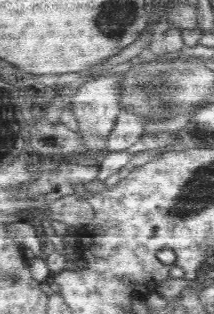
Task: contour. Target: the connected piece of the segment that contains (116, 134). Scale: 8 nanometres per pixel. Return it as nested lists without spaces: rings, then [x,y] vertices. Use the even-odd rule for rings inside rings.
[[[133,110],[121,111],[121,115],[133,115],[133,117],[119,117],[117,125],[106,139],[107,151],[123,151],[129,149],[142,137],[142,130],[148,124],[147,118],[142,119],[135,115]]]

